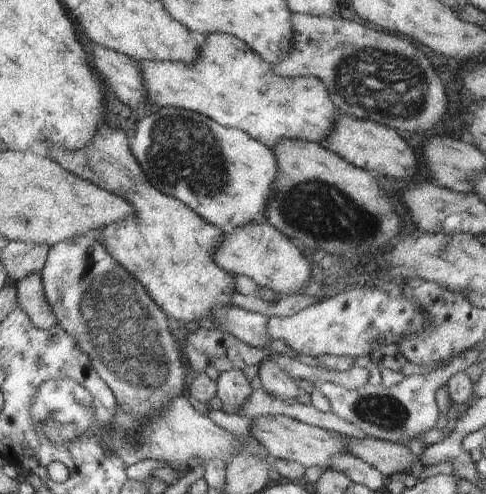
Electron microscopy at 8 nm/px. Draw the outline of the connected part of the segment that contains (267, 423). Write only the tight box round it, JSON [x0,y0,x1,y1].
[251,416,348,469]

